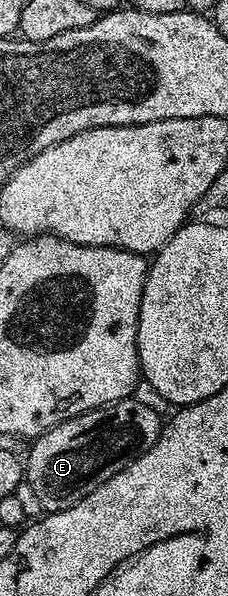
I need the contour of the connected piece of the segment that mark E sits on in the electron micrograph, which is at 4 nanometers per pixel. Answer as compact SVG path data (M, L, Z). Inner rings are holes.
M135 397L123 398L121 402L112 402L98 410L87 410L85 414L74 416L54 428L50 428L31 443L26 453L26 486L32 489L34 497L40 501L44 512L71 510L94 488L106 484L110 476L114 476L123 466L136 459L136 455L145 454L156 443L162 429L162 417L152 406L144 402L135 402Z

